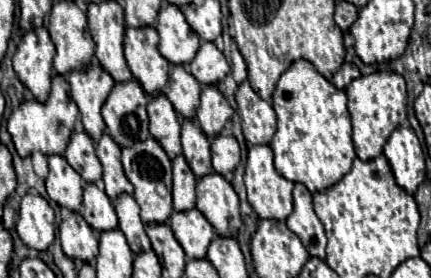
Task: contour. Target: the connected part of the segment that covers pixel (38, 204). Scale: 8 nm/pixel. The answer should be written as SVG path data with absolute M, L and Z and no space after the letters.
M27 193L21 199L19 219L17 219L17 233L21 241L27 247L33 247L37 251L45 251L55 235L55 213L47 199L43 199L39 193Z

